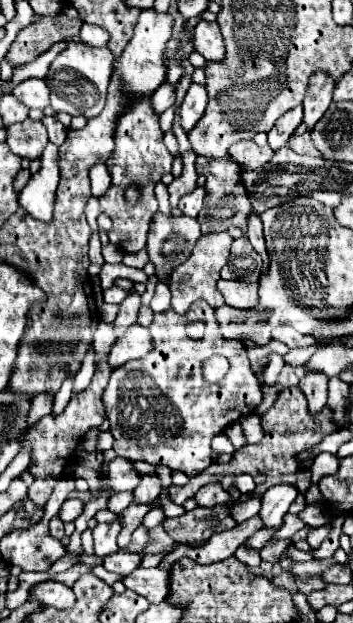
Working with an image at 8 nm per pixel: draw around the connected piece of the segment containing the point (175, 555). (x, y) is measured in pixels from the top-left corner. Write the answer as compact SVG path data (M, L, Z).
M254 515L252 519L248 519L244 523L238 523L232 531L224 531L224 533L218 533L218 535L212 535L202 547L178 545L172 553L166 555L166 565L160 565L160 567L168 569L168 565L176 563L184 555L190 557L190 559L194 559L200 565L210 565L210 563L228 559L260 527L262 527L262 521L258 519L258 515Z

